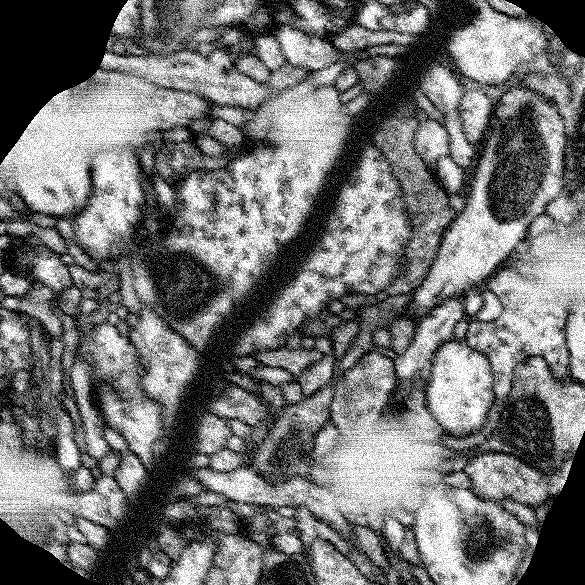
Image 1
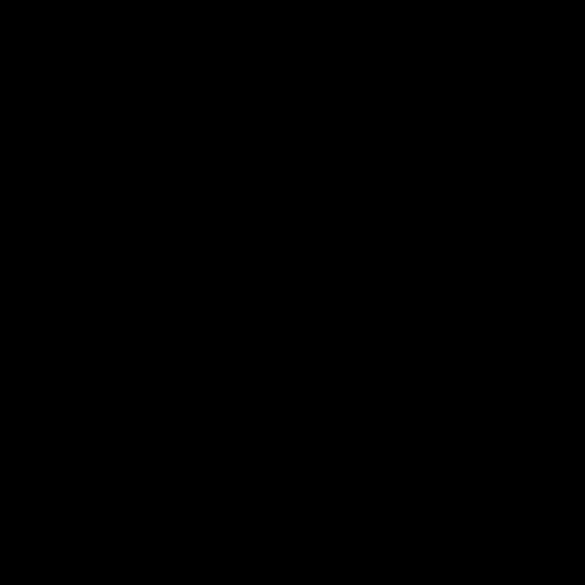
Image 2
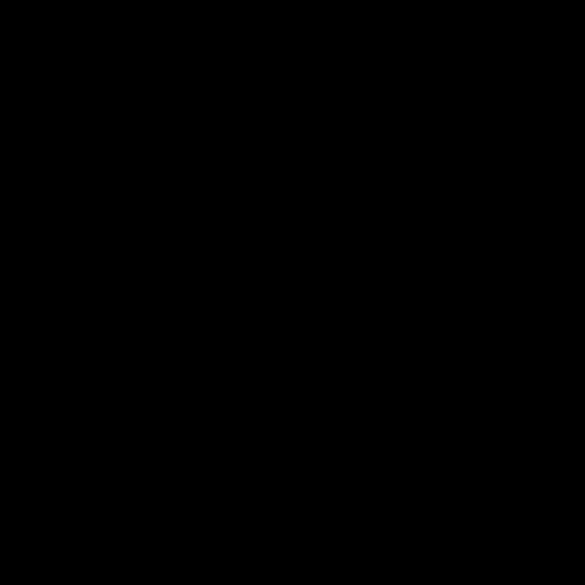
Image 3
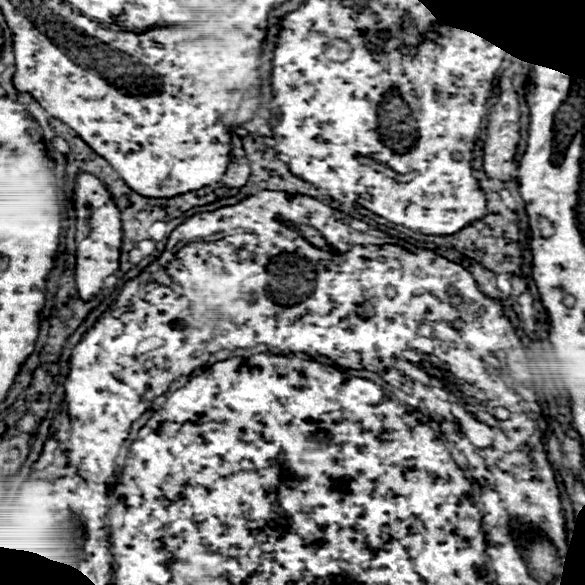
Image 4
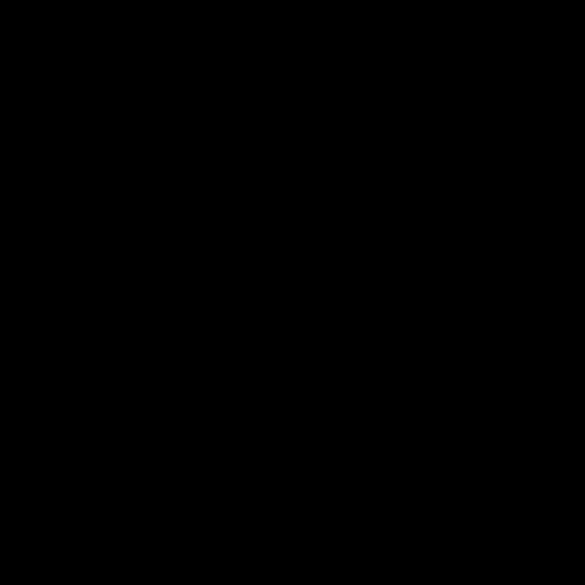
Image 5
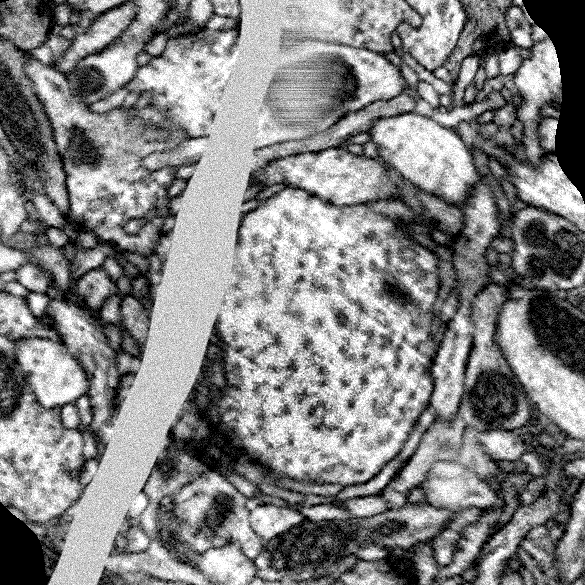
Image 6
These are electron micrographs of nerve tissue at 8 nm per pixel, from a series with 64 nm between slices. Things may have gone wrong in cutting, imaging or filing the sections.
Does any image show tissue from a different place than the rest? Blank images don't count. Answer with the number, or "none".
4

